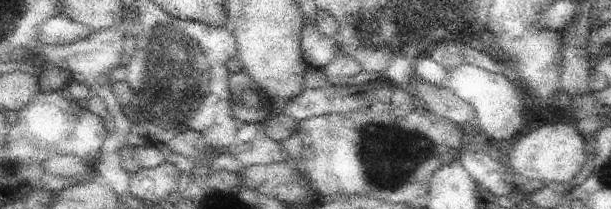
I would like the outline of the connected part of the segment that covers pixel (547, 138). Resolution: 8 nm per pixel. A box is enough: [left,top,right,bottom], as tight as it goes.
[508,120,587,183]

